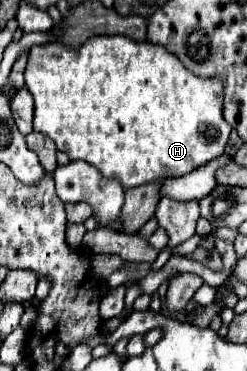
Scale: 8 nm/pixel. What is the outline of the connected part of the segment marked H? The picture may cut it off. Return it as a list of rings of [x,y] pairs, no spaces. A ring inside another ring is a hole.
[[[105,36],[105,38],[89,38],[85,42],[85,46],[75,48],[75,50],[71,50],[63,44],[53,44],[53,42],[33,46],[29,50],[29,62],[25,68],[25,86],[35,98],[33,128],[37,132],[43,132],[45,136],[49,136],[53,142],[57,138],[57,150],[63,150],[71,160],[83,160],[83,162],[95,166],[105,178],[119,180],[123,188],[133,188],[133,186],[141,186],[145,182],[155,182],[157,178],[183,176],[189,170],[193,170],[193,168],[213,160],[215,156],[219,156],[223,152],[227,140],[229,140],[229,134],[231,134],[231,126],[223,118],[223,84],[221,84],[221,80],[219,78],[201,78],[201,76],[193,74],[175,58],[175,54],[169,54],[163,46],[157,46],[151,42],[135,42],[131,38],[121,38],[121,36],[109,38],[109,36]]]

